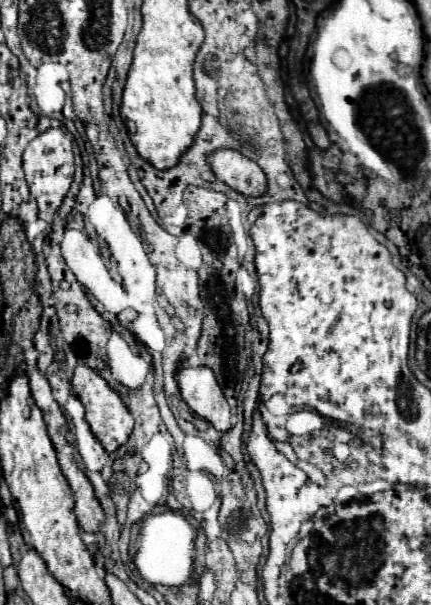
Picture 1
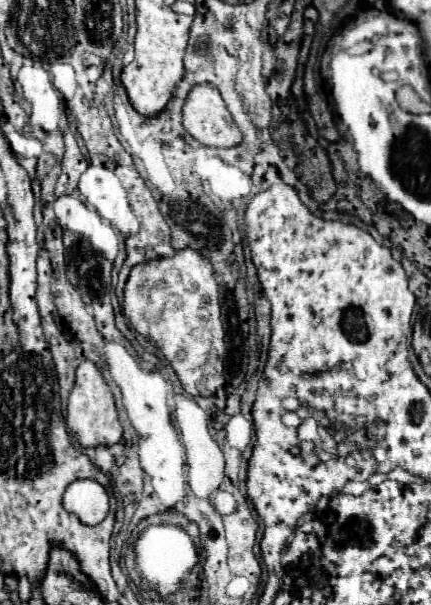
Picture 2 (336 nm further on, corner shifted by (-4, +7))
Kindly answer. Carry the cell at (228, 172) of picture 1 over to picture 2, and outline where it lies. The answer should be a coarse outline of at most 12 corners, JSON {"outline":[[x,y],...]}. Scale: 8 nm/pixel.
{"outline":[[199,84],[183,106],[183,128],[211,148],[243,140],[223,98]]}

